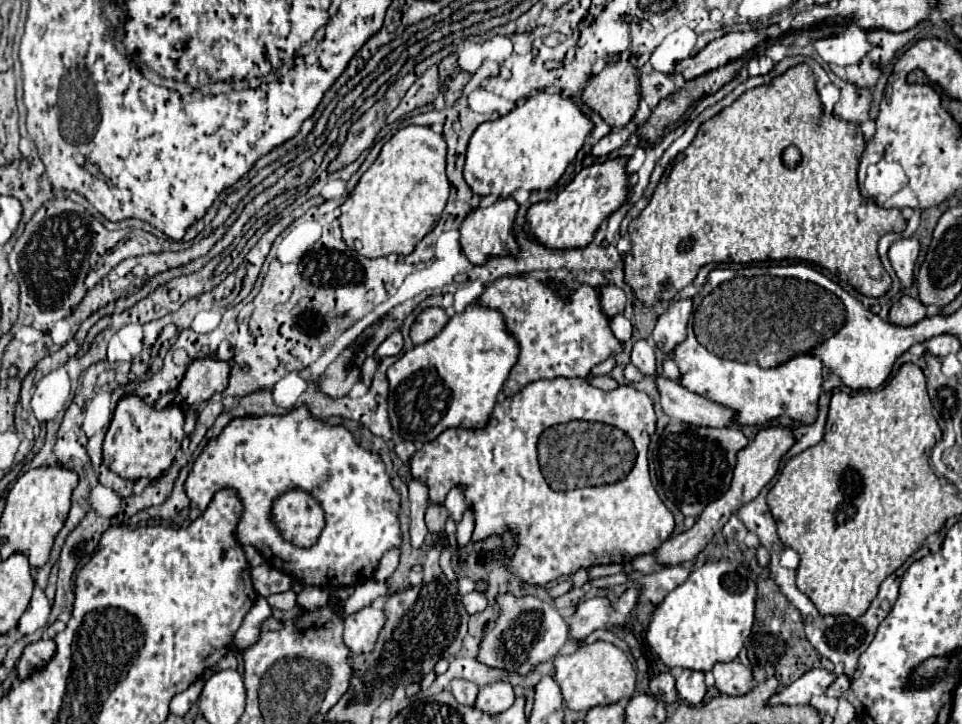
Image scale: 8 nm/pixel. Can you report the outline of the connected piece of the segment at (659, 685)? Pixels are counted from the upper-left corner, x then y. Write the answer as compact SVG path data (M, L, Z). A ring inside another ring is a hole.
M661 673L649 683L651 693L661 699L663 703L675 703L677 701L677 689L675 689L675 677L671 673Z

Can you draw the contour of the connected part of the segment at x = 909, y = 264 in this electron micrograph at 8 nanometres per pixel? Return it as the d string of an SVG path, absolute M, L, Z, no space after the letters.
M915 235L909 239L895 241L889 249L889 261L903 287L911 287L913 283L913 269L917 255L919 255L919 241Z

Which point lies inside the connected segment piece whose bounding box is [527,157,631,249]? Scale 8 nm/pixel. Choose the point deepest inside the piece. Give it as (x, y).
(570, 221)

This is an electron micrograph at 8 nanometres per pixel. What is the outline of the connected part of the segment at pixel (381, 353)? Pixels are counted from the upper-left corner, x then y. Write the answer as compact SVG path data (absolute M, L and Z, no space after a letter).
M393 331L375 351L375 359L383 359L389 355L397 355L403 349L403 335L401 331Z

